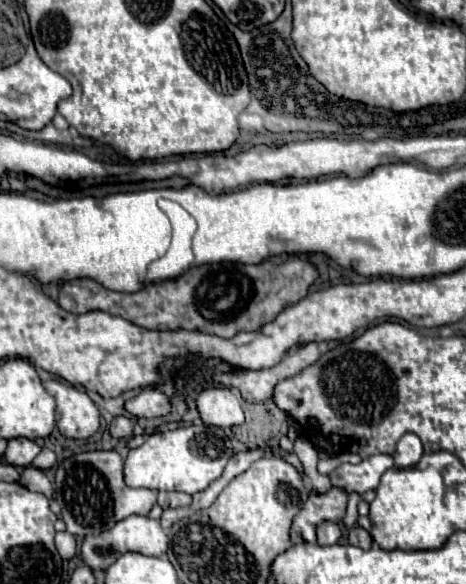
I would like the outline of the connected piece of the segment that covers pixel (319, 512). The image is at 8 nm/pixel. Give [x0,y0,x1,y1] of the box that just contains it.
[292,488,348,542]

